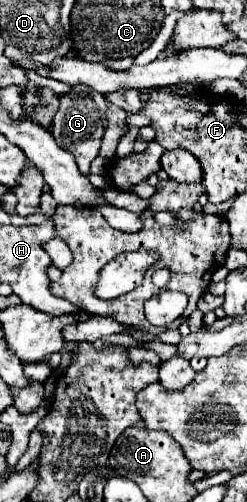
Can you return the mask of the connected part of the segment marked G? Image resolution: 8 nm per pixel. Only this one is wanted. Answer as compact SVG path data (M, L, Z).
M65 94L59 98L59 110L53 118L51 132L57 140L57 144L75 156L77 166L85 176L89 174L89 166L91 166L93 158L99 154L105 120L107 120L107 98L103 94L97 94L97 98L73 96L73 94Z

